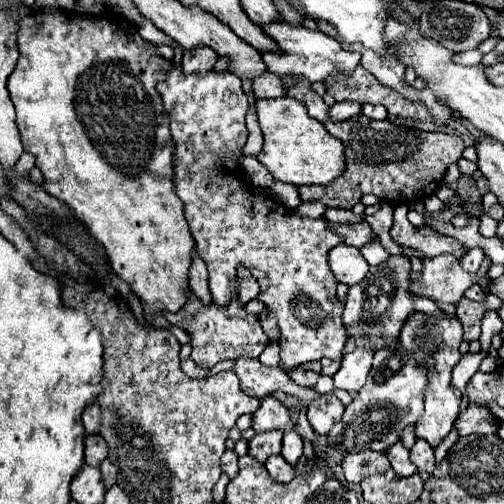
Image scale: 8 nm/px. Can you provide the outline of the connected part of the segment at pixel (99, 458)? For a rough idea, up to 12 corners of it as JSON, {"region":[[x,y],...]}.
{"region":[[86,435],[84,461],[100,467],[108,445],[100,435]]}

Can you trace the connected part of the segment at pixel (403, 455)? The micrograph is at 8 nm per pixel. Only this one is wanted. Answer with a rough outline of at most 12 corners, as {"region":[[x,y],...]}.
{"region":[[398,441],[388,449],[396,475],[410,477],[416,467],[410,451]]}

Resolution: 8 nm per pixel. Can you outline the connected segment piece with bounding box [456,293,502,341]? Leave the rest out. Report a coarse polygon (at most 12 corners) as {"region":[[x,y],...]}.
{"region":[[496,295],[480,303],[462,299],[456,317],[464,327],[464,341],[480,335],[480,321],[486,311],[498,309]]}

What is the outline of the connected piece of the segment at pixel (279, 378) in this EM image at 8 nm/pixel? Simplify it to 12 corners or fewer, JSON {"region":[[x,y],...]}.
{"region":[[236,359],[234,373],[250,397],[276,391],[294,395],[302,405],[318,391],[296,385],[280,367],[258,359]]}

